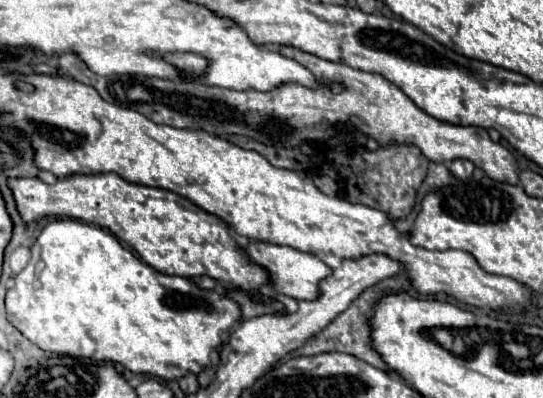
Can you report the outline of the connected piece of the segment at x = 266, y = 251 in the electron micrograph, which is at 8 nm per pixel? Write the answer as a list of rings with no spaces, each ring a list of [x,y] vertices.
[[[255,241],[251,243],[245,253],[249,255],[251,261],[259,263],[261,267],[265,267],[269,271],[271,277],[271,289],[273,293],[283,293],[283,295],[291,295],[297,301],[313,301],[315,297],[319,297],[319,283],[331,275],[331,267],[325,265],[321,259],[317,259],[313,253],[301,253],[297,249],[291,247],[281,247],[281,245],[271,245],[265,241]]]

